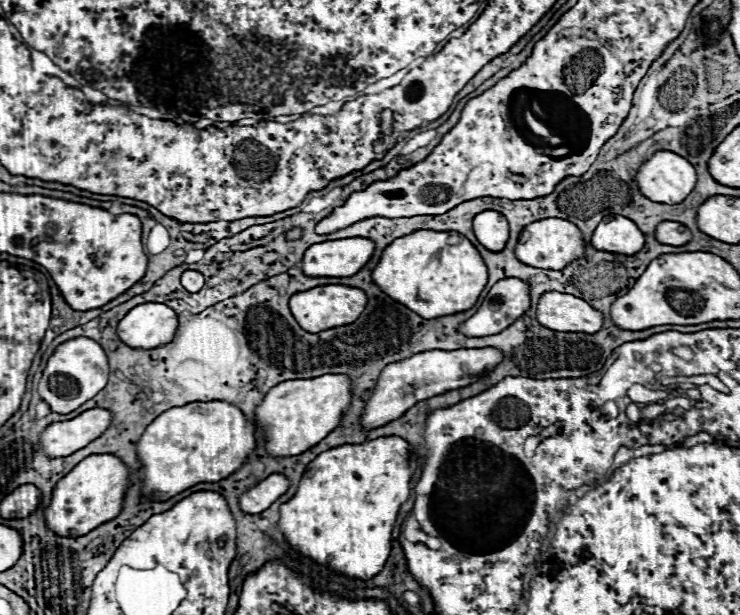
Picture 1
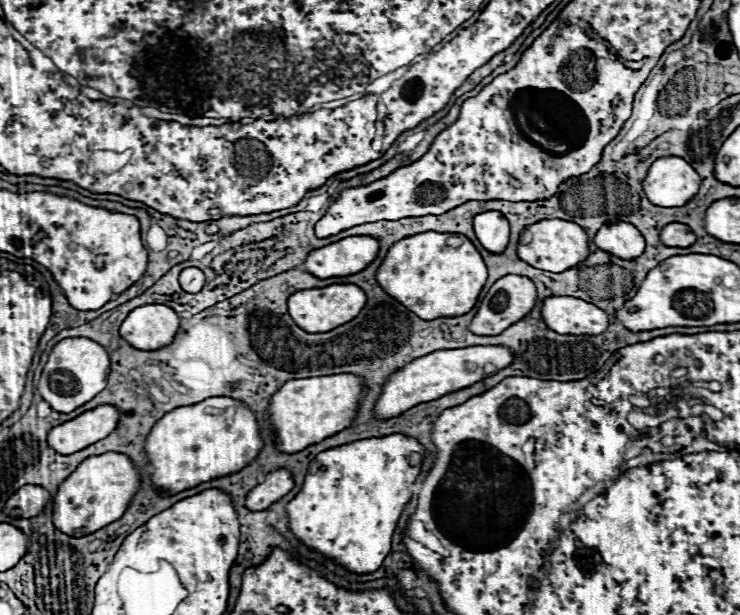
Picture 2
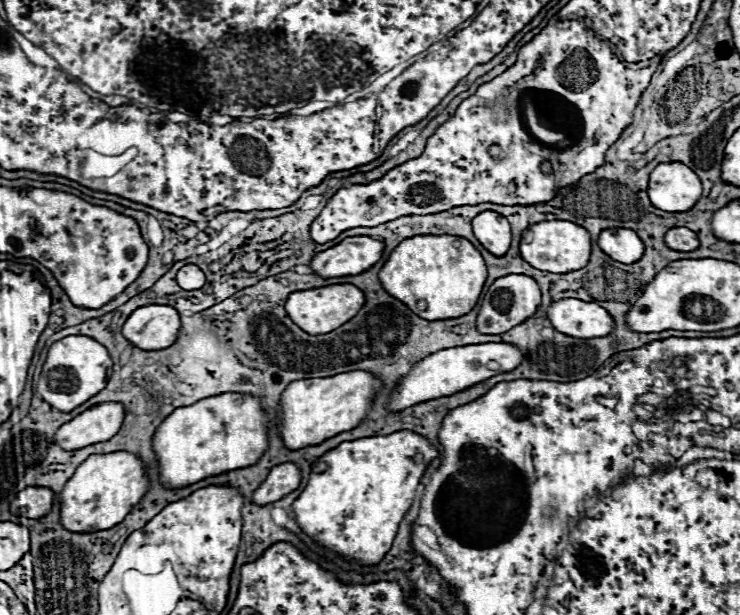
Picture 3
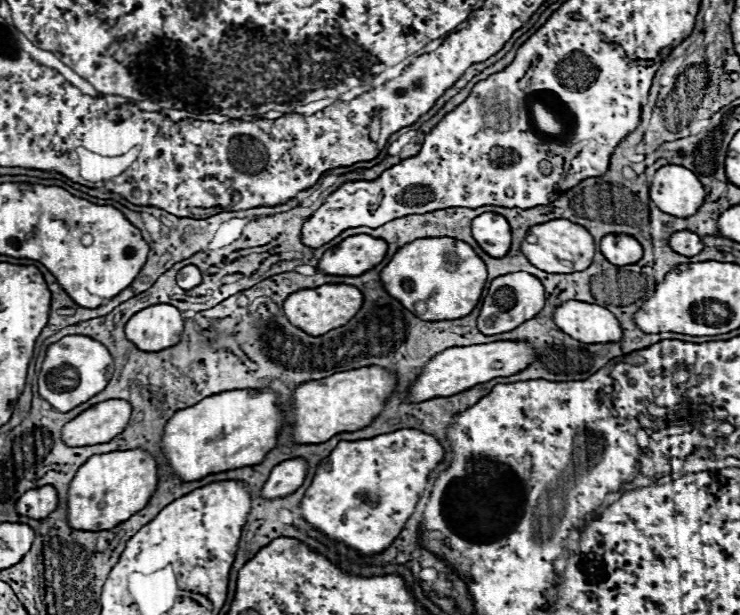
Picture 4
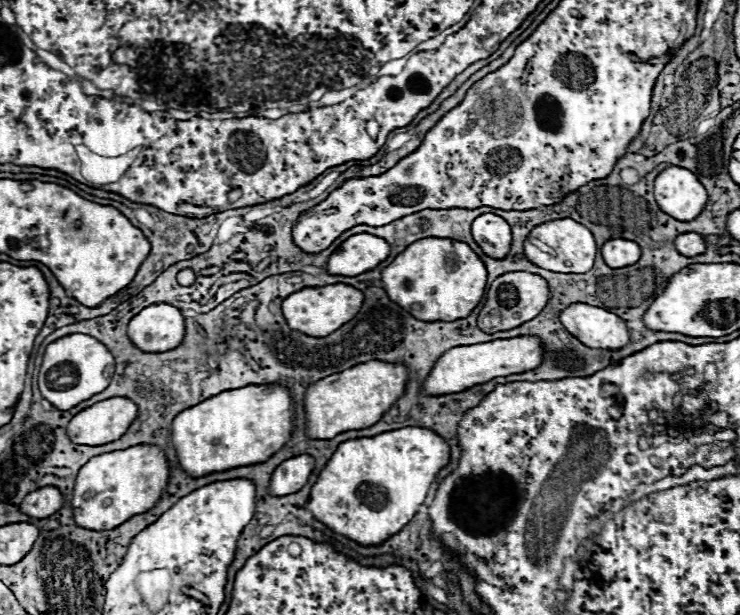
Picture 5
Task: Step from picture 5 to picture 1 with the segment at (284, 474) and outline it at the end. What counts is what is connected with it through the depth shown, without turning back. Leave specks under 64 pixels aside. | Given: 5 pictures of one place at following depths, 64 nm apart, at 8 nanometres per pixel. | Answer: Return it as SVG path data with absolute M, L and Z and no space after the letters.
M272 474L264 482L256 484L248 492L244 492L240 498L240 506L248 514L260 514L266 508L270 508L270 504L276 502L276 498L286 494L288 486L290 486L290 480L286 476Z

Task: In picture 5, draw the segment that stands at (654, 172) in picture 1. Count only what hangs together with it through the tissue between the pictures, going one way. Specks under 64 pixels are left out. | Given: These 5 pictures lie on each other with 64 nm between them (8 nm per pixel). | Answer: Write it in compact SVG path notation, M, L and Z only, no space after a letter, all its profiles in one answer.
M668 166L654 182L658 206L680 222L694 220L704 210L708 194L700 180L686 168Z

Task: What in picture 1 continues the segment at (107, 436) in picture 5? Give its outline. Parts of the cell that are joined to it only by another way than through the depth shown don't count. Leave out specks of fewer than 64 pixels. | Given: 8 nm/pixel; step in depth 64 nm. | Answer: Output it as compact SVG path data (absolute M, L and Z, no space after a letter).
M92 408L80 416L54 422L42 432L42 446L50 458L70 456L72 452L88 446L92 440L100 438L112 424L112 412L106 408Z

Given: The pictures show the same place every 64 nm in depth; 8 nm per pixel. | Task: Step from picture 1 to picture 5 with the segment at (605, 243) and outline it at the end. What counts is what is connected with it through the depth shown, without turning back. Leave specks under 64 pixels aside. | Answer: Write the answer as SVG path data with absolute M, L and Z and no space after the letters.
M624 238L608 240L602 246L602 256L604 256L604 262L610 268L632 266L640 258L640 246L636 242L632 242L632 240L624 240Z

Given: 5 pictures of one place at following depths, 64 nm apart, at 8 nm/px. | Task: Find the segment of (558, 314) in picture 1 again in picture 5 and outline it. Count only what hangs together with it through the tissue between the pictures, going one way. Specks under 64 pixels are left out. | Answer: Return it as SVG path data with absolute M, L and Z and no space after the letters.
M570 304L560 314L564 328L582 344L600 350L620 350L630 342L628 328L620 316L590 304Z

